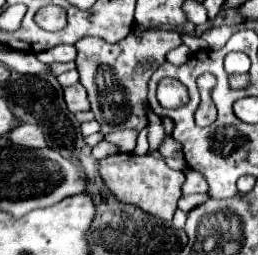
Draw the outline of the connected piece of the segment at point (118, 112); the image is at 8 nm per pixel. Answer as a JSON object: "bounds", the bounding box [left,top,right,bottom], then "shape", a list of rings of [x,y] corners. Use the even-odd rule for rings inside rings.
{"bounds":[75,29,181,133],"shape":[[[133,29],[125,39],[111,45],[99,37],[83,37],[75,43],[75,65],[79,71],[79,81],[89,93],[91,111],[95,113],[95,121],[101,125],[103,133],[117,129],[141,131],[143,127],[147,127],[147,101],[143,101],[147,97],[147,81],[157,65],[165,61],[167,51],[179,45],[181,37],[173,29]],[[121,85],[125,95],[121,95]]]}

